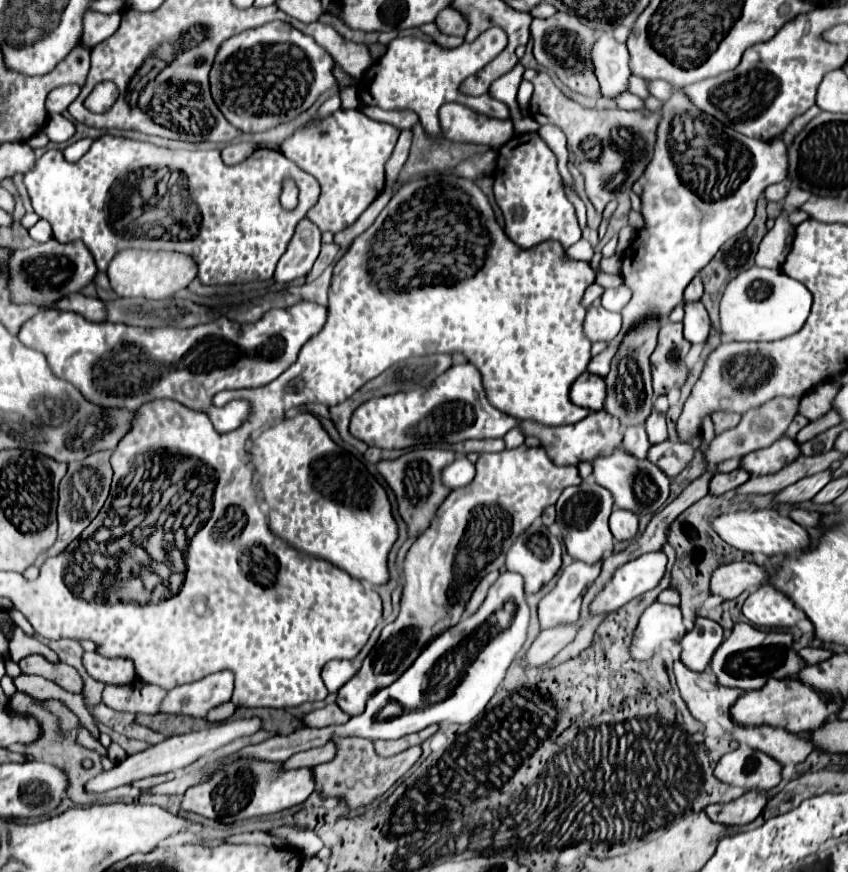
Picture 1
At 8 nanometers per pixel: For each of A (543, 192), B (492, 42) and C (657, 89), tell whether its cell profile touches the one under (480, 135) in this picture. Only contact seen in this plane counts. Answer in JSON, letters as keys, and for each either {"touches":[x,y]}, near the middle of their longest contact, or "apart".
{"A":{"touches":[506,142]},"B":{"touches":[469,108]},"C":"apart"}

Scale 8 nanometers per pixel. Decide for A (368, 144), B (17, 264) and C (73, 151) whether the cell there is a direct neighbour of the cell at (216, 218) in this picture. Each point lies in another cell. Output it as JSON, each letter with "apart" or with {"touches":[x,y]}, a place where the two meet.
{"A":{"touches":[304,171]},"B":{"touches":[84,245]},"C":{"touches":[79,157]}}

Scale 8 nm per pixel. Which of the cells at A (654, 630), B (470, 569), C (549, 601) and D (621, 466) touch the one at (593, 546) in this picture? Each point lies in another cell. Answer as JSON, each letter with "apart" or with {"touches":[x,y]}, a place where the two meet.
{"A":"apart","B":{"touches":[564,489]},"C":{"touches":[586,562]},"D":{"touches":[605,488]}}

